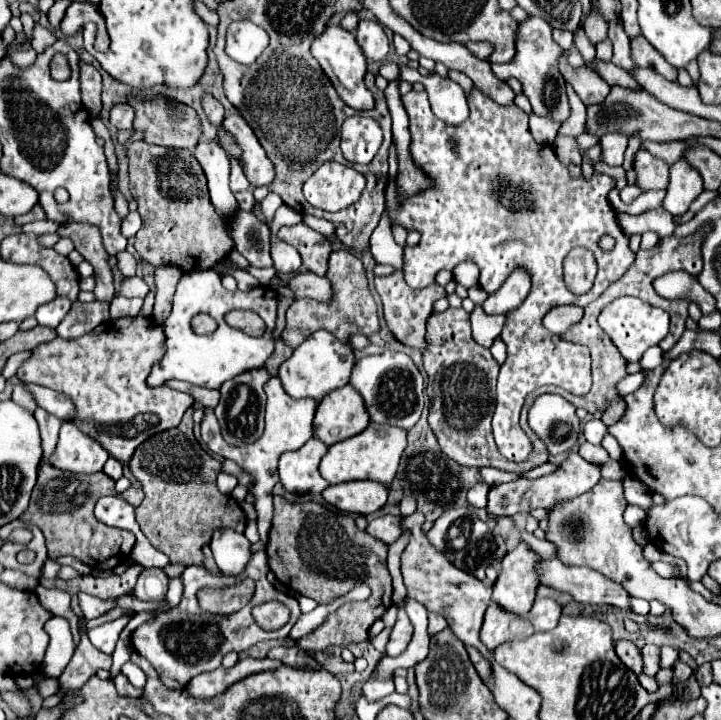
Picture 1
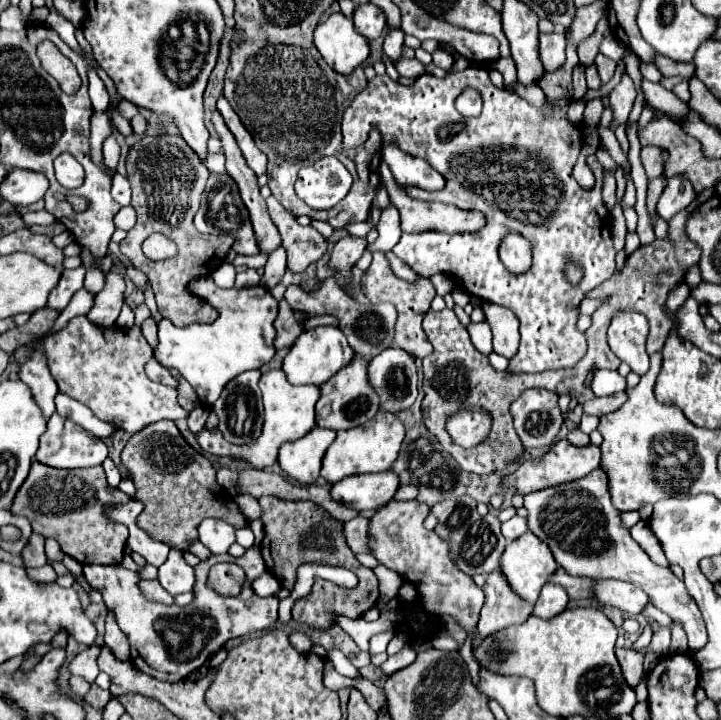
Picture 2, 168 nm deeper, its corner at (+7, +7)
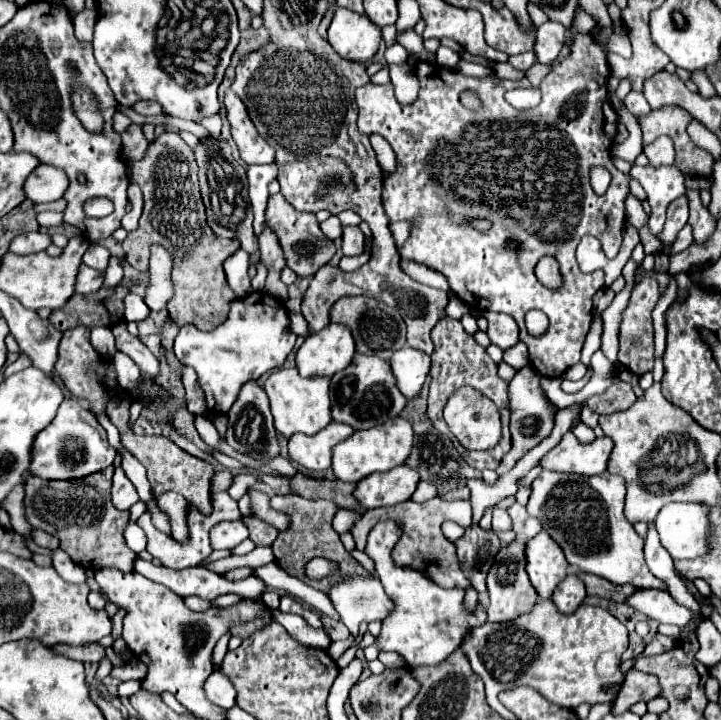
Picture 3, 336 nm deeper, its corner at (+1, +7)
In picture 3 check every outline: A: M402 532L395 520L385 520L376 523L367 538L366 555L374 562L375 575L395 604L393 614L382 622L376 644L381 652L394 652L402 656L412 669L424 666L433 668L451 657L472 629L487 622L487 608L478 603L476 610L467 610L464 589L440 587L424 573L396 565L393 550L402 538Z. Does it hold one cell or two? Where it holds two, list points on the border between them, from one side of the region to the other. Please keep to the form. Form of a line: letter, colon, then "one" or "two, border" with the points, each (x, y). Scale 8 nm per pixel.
A: one

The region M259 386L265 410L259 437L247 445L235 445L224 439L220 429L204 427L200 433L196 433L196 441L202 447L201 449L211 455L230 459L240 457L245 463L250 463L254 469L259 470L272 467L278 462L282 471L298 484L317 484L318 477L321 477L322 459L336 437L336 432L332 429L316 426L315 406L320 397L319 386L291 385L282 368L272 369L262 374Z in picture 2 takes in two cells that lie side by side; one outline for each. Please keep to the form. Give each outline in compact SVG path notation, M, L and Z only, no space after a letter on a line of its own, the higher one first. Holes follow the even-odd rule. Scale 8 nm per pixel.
M272 369L262 374L259 379L261 396L263 400L264 421L262 431L252 443L247 445L235 445L229 443L222 436L220 429L214 427L209 429L204 427L200 433L196 433L196 441L201 449L211 455L223 456L223 458L233 459L240 457L245 463L250 463L254 469L264 470L272 467L277 462L279 448L283 443L297 441L300 437L308 434L315 428L315 406L320 397L320 388L317 385L291 385L286 379L284 371L281 369Z
M318 426L297 441L283 443L277 462L286 475L302 485L317 484L321 477L321 462L336 437L332 429Z

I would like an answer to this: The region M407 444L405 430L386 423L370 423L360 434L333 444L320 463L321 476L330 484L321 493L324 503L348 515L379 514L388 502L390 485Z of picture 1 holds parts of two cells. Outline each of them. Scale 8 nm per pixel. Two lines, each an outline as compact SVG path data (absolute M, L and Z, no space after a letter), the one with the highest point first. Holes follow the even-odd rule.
M370 423L360 434L329 447L320 463L321 476L330 485L362 480L391 485L407 444L406 432L402 428L386 423Z
M362 480L330 485L321 494L326 505L341 512L371 517L386 506L389 493L388 484Z

